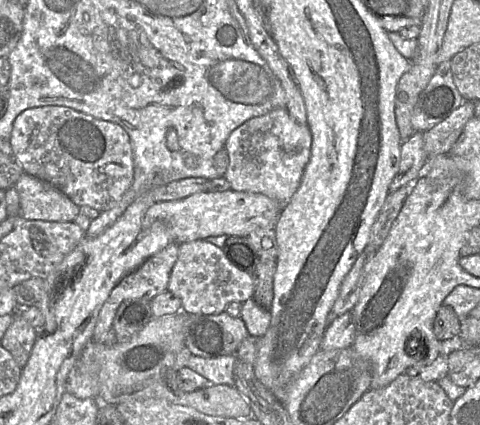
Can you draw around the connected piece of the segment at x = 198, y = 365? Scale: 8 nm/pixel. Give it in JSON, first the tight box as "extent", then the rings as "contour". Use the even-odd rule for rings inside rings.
{"extent":[186,354,237,386],"contour":[[[192,354],[186,363],[187,367],[205,377],[213,385],[235,386],[233,372],[237,360],[236,355],[203,358]]]}

